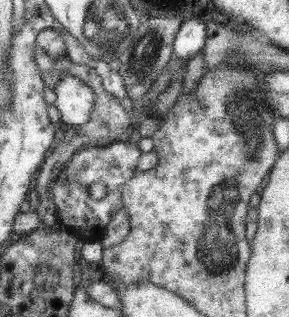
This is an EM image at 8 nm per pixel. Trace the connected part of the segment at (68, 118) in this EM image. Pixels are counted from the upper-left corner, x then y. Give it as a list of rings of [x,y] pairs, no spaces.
[[[75,74],[65,75],[56,86],[55,106],[64,123],[73,126],[87,124],[91,120],[96,103],[96,92]]]

